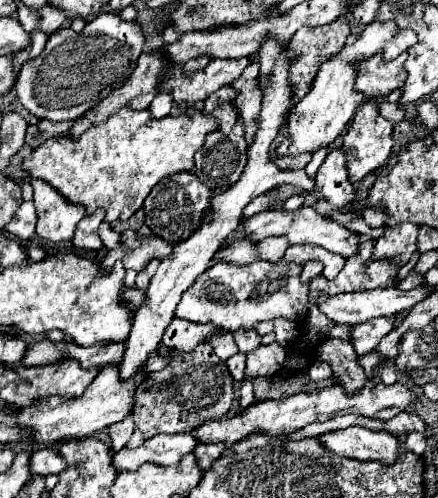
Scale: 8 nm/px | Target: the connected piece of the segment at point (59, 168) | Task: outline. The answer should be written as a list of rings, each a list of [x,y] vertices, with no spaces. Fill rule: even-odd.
[[[124,107],[106,121],[88,127],[78,139],[48,139],[22,161],[22,169],[28,171],[30,177],[48,181],[68,201],[84,205],[86,215],[102,207],[106,211],[104,221],[126,221],[142,207],[146,195],[162,177],[194,167],[194,153],[202,147],[204,135],[214,129],[216,119],[200,111],[194,111],[192,119],[188,115],[154,119],[150,109],[134,111]]]

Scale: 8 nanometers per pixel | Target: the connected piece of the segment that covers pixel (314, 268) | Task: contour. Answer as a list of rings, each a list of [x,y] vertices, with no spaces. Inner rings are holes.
[[[306,261],[302,265],[302,273],[300,273],[300,281],[310,281],[312,277],[316,277],[316,273],[322,273],[322,263],[320,261]]]

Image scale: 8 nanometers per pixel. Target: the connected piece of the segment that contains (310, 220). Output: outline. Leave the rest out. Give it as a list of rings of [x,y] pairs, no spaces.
[[[284,207],[280,209],[270,209],[270,211],[262,211],[250,219],[242,219],[240,221],[240,235],[244,237],[252,237],[252,241],[260,241],[264,237],[270,237],[270,235],[280,235],[280,237],[286,237],[292,245],[294,243],[308,243],[308,245],[320,245],[332,253],[338,253],[342,257],[350,257],[356,253],[356,245],[358,245],[358,239],[354,237],[352,231],[348,231],[346,227],[338,225],[336,221],[324,217],[322,213],[318,213],[314,207],[300,207],[296,211],[286,211]]]

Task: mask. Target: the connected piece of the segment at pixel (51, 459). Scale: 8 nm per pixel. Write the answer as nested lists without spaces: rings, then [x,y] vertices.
[[[36,449],[30,455],[30,473],[34,475],[58,475],[66,463],[60,459],[60,455],[54,449]]]

